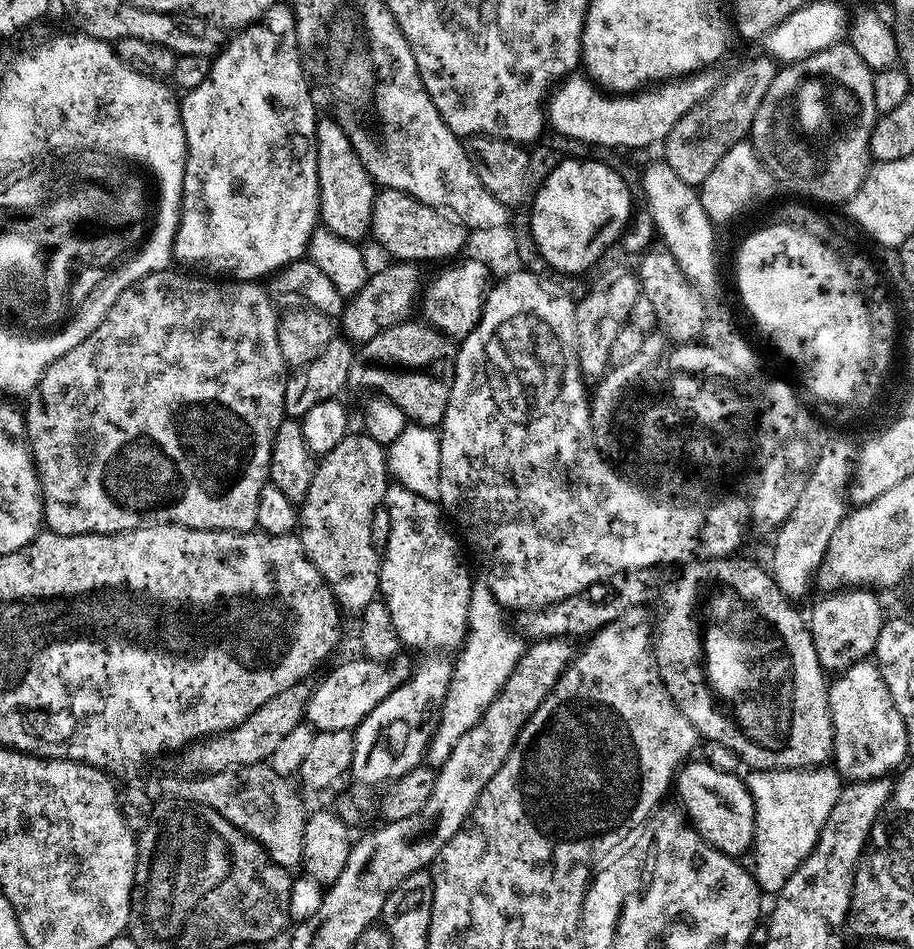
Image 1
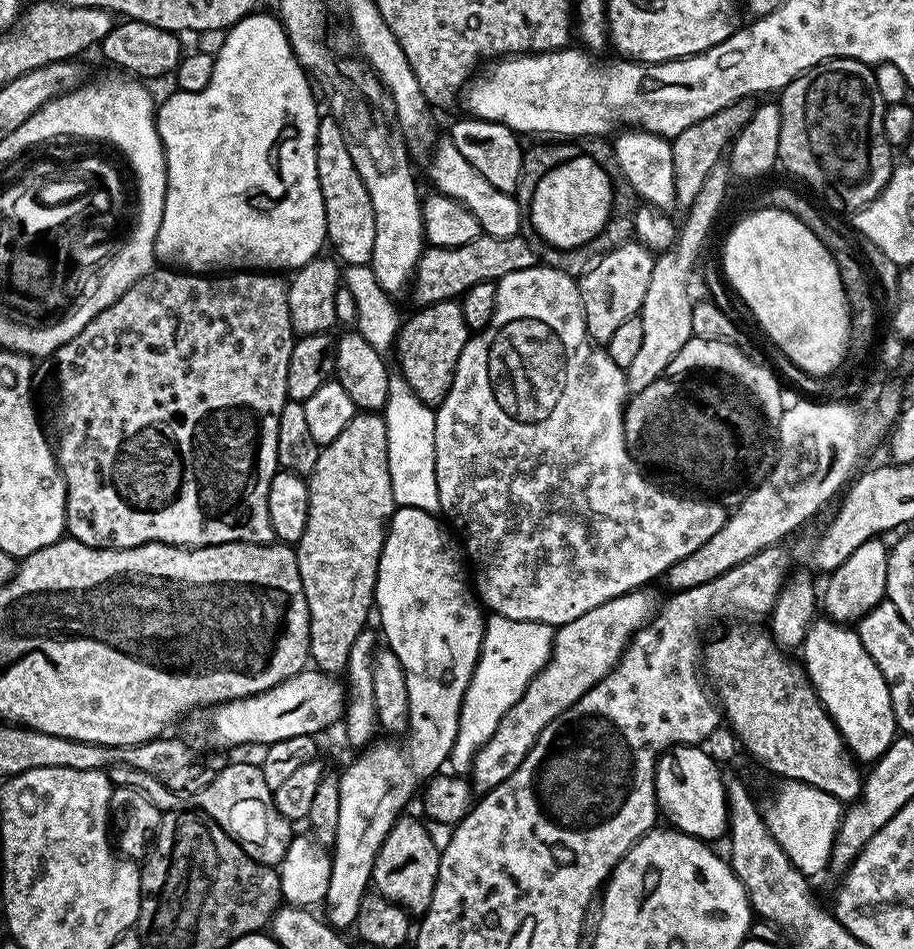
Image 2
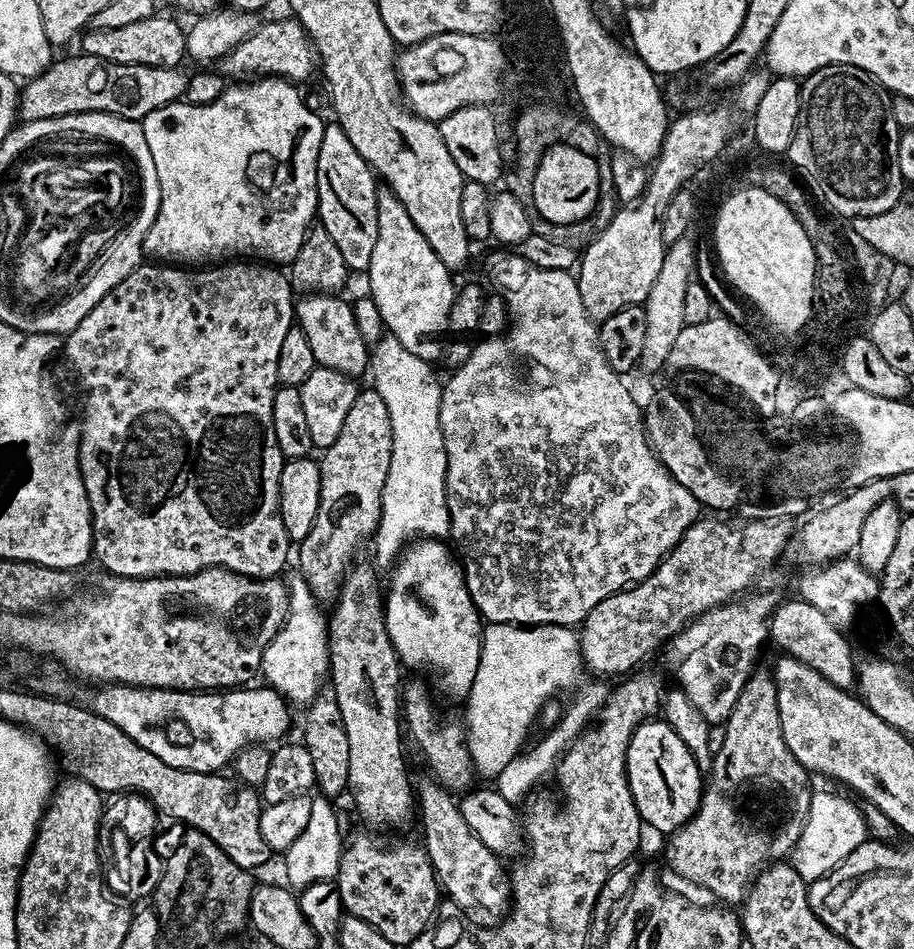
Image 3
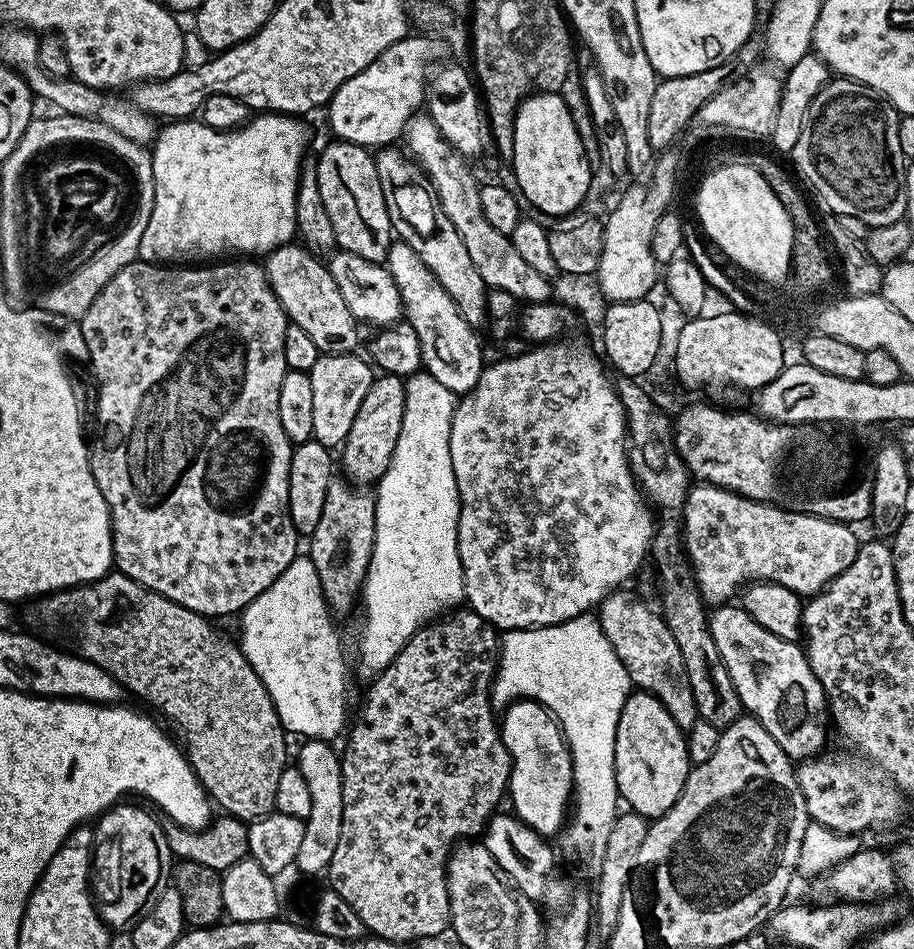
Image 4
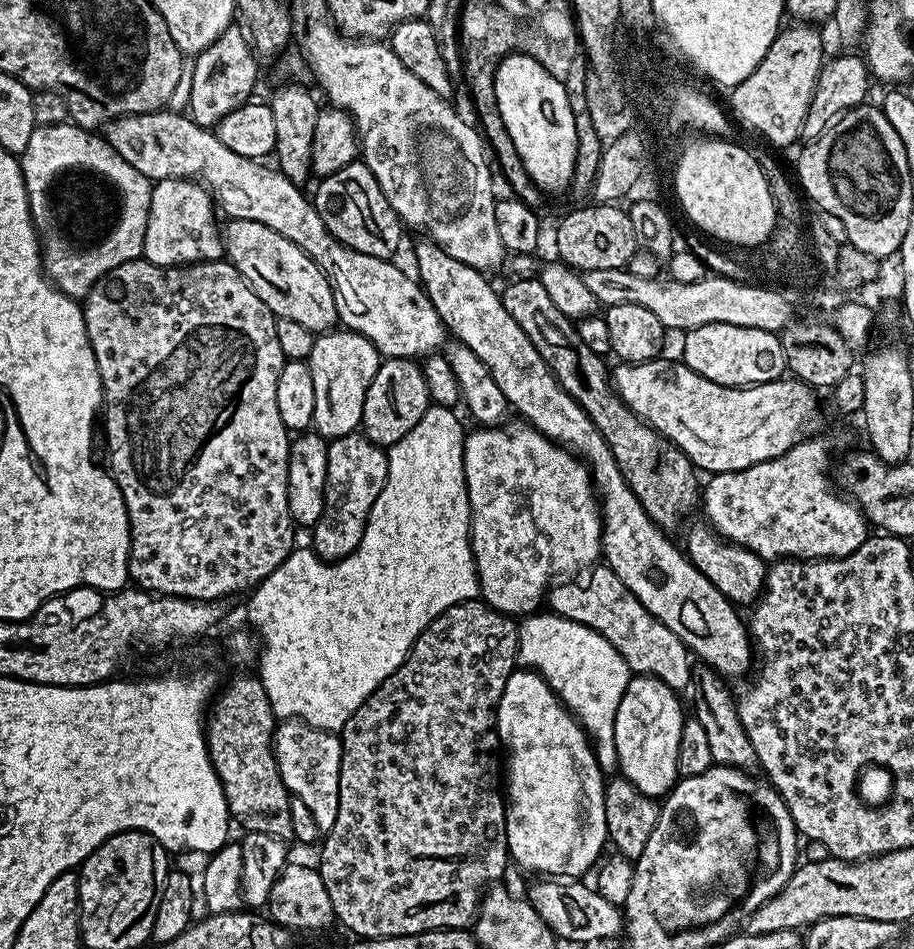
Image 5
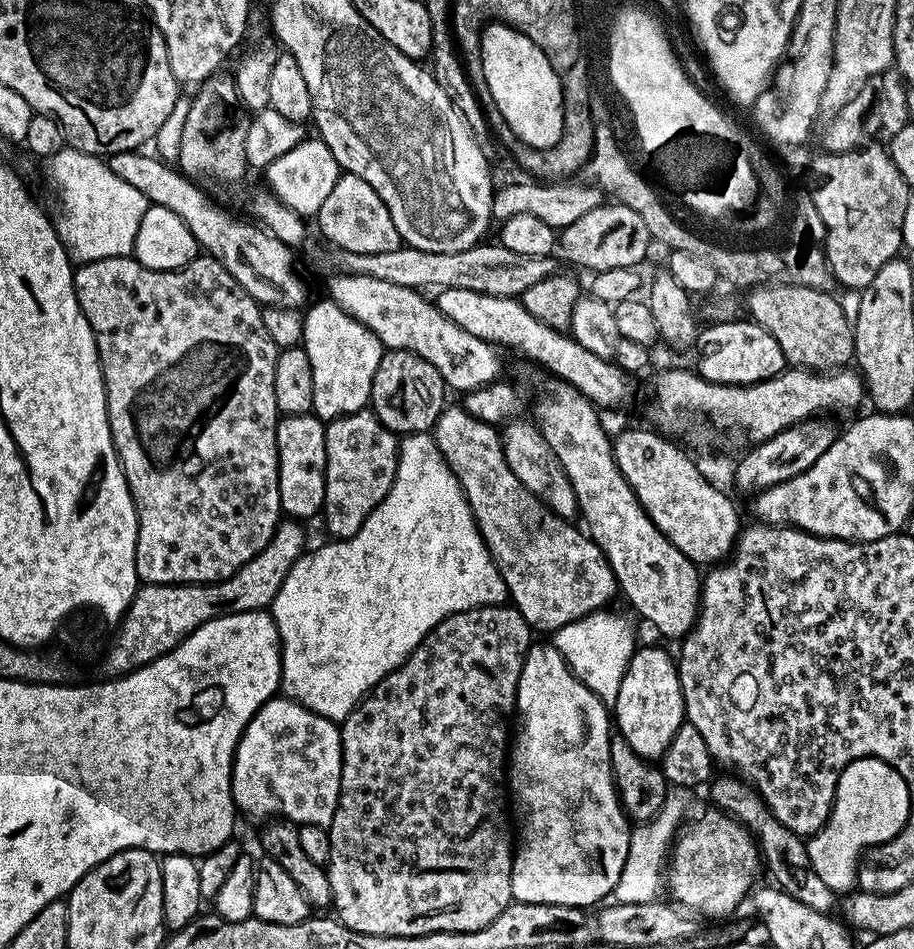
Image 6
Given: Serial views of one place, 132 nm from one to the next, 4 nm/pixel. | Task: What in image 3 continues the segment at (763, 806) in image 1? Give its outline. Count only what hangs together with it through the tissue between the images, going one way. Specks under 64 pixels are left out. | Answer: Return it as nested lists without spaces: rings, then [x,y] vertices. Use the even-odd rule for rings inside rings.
[[[817,789],[811,796],[808,821],[790,853],[790,862],[805,882],[820,880],[842,863],[858,846],[867,840],[863,811],[846,798]]]

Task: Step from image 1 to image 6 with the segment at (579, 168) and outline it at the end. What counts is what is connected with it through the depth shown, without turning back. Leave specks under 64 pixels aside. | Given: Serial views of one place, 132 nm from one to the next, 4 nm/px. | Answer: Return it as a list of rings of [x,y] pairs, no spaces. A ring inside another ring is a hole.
[[[492,22],[480,33],[480,61],[499,119],[531,148],[555,149],[566,134],[564,86],[561,73],[550,66],[544,51],[517,28]]]

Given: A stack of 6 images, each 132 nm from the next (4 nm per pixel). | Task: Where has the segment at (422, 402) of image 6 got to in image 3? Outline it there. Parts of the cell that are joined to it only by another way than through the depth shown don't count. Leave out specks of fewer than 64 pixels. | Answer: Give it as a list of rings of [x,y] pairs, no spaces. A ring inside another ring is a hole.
[[[375,387],[357,391],[354,406],[342,422],[342,431],[330,447],[323,449],[318,463],[322,474],[322,492],[318,494],[318,514],[310,534],[299,541],[299,575],[308,583],[317,601],[335,601],[344,575],[357,559],[356,551],[371,541],[380,525],[380,499],[390,470],[392,457],[392,427],[390,410],[382,402]],[[356,556],[356,557],[355,557]]]

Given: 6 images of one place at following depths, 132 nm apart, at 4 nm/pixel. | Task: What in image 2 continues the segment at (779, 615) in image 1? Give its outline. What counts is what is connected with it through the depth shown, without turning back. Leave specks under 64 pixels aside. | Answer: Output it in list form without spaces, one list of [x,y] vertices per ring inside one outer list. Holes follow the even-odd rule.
[[[736,622],[732,629],[729,630],[728,636],[724,636],[721,640],[716,640],[712,645],[705,647],[702,652],[703,659],[706,661],[706,680],[710,685],[711,691],[714,693],[715,699],[718,701],[718,707],[722,713],[723,719],[726,721],[727,727],[735,733],[739,747],[744,748],[757,760],[760,764],[765,764],[770,771],[776,776],[782,777],[785,781],[797,780],[803,784],[809,784],[817,787],[818,790],[826,791],[841,802],[856,802],[860,799],[860,789],[862,787],[862,768],[855,756],[844,746],[844,739],[840,737],[840,732],[836,728],[836,724],[832,721],[831,716],[825,712],[824,707],[820,705],[816,699],[816,692],[812,688],[812,683],[808,681],[808,673],[804,671],[799,663],[796,664],[792,660],[787,660],[785,649],[781,648],[767,631],[764,632],[760,628],[756,628],[751,632],[748,628],[743,628],[743,623]]]

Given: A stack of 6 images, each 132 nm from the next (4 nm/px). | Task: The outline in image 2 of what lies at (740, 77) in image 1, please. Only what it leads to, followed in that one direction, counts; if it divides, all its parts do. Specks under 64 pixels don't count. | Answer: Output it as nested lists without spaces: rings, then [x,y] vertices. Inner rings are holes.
[[[735,100],[730,106],[718,110],[718,114],[702,118],[702,122],[694,122],[694,126],[686,126],[682,134],[671,137],[672,153],[674,154],[674,190],[676,191],[676,204],[689,206],[694,202],[714,164],[722,159],[729,151],[730,145],[737,134],[750,122],[754,114],[757,101]]]

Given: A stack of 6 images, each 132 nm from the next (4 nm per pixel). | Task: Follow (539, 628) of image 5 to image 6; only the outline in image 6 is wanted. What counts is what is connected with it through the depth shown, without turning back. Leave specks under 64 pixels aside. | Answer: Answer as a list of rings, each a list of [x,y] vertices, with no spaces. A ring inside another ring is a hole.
[[[612,611],[592,612],[581,620],[570,622],[559,628],[550,640],[560,651],[562,658],[566,658],[573,674],[606,706],[615,705],[618,690],[622,690],[622,678],[626,674],[632,653],[638,647],[627,618]]]

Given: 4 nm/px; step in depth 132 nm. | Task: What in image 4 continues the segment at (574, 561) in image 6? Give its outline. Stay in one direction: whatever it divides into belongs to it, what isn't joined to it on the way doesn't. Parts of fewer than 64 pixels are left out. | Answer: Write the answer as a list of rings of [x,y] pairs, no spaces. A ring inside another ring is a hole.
[[[617,590],[598,605],[598,619],[610,646],[614,646],[618,658],[622,658],[629,681],[639,691],[657,696],[680,729],[692,728],[698,719],[694,690],[690,690],[690,678],[686,678],[682,650],[678,650],[678,642],[674,642],[674,634],[670,634],[663,615],[631,596],[628,590]]]

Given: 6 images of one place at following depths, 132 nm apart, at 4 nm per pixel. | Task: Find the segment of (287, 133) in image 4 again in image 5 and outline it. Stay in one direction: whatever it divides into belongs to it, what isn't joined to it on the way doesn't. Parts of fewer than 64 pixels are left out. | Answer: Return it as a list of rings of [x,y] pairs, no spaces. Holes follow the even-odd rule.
[[[192,180],[155,181],[152,185],[143,259],[163,268],[221,259],[225,255],[224,242],[212,212],[214,201],[203,184]]]

